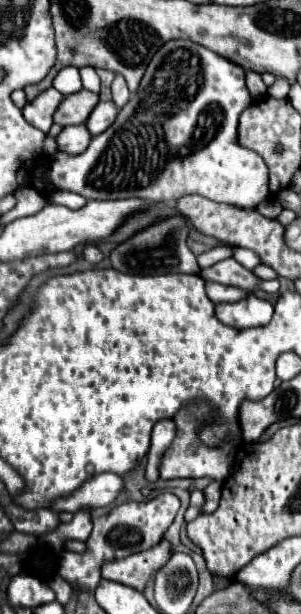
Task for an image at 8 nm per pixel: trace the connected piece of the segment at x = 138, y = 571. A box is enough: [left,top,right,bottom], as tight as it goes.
[102,540,170,590]

